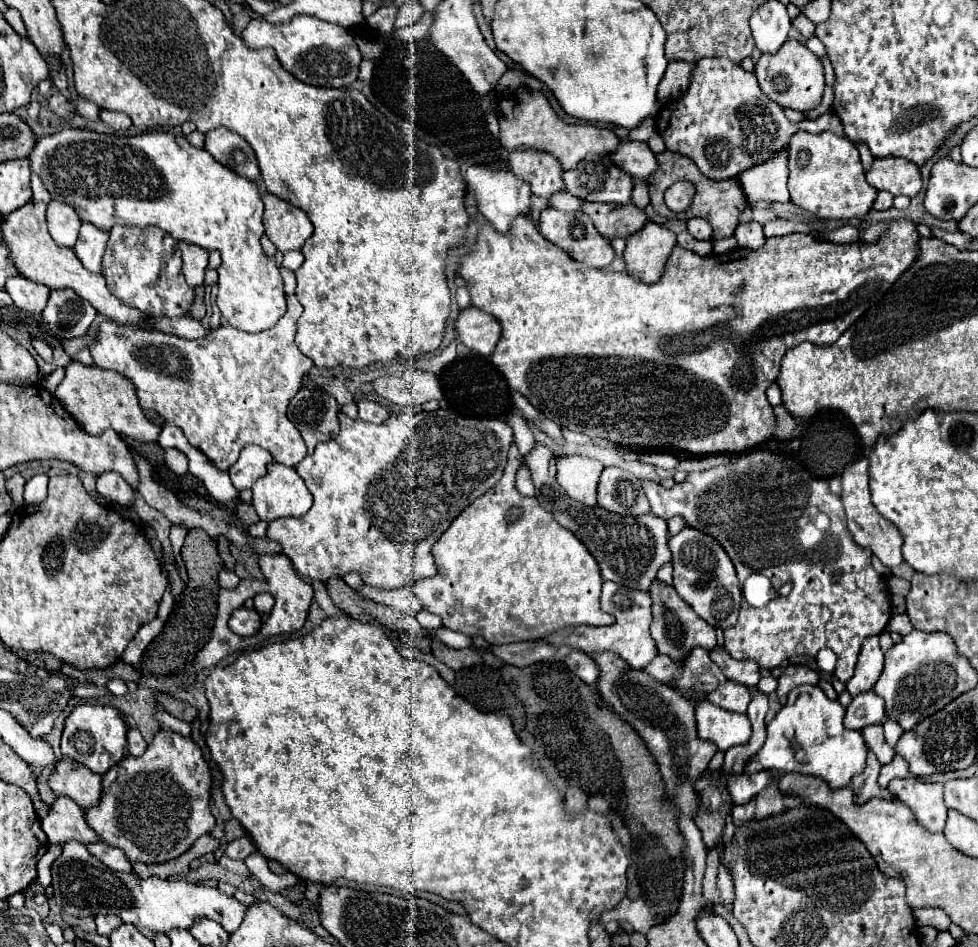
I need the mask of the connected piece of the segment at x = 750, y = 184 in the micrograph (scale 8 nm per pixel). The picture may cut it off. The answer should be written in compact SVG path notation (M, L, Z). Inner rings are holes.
M787 149L779 151L779 155L773 155L767 159L767 163L759 163L755 167L749 167L739 175L739 183L749 199L749 203L755 203L759 199L767 201L779 201L787 203L789 193L787 193Z

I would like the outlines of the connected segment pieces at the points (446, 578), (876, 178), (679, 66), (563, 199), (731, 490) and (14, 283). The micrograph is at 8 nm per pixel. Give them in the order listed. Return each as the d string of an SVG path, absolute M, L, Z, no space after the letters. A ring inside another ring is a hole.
M512 443L508 461L501 481L463 509L449 529L433 545L433 555L437 563L437 575L431 579L421 579L413 585L423 609L439 615L443 625L451 631L461 631L465 635L481 635L489 645L503 645L515 641L541 639L545 633L555 633L563 627L575 625L611 625L613 615L603 613L599 607L601 597L601 571L593 555L567 531L559 527L555 517L545 511L537 499L525 497L515 487L515 471L522 463L517 446ZM525 625L529 635L503 635Z
M903 157L873 159L871 169L865 173L867 183L875 189L885 189L893 195L917 195L921 191L921 175L915 163Z
M669 63L659 83L659 101L671 101L681 97L687 91L691 69L691 63Z
M559 191L549 197L549 205L555 209L563 209L563 211L577 211L581 201L575 199L569 191Z
M751 451L735 457L729 465L689 473L683 483L671 489L649 479L641 479L641 483L657 517L671 519L681 515L689 527L713 535L731 557L741 583L753 573L769 577L775 597L761 609L743 601L737 623L725 631L725 649L733 659L751 659L759 663L759 667L773 669L781 665L781 661L797 655L817 657L817 653L827 647L837 655L833 675L843 683L853 677L863 641L883 633L891 619L891 595L885 581L871 565L871 551L859 547L847 531L839 495L829 493L823 479L811 477L787 457L769 451Z
M21 275L7 279L5 289L11 295L13 303L19 309L23 309L23 311L27 311L31 315L37 315L37 313L41 313L45 309L49 293L51 293L51 289L47 285L35 283L31 279L27 279L27 277L21 277Z

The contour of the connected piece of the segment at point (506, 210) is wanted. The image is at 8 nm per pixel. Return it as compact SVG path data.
M459 163L459 173L467 185L467 189L473 193L477 201L477 209L483 213L483 217L501 233L507 233L511 227L511 221L527 213L529 215L529 197L531 189L523 179L517 179L517 175L511 169L491 169L487 165L469 165L469 163Z

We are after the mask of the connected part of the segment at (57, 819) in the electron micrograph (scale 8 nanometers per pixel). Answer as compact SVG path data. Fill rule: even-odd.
M57 797L51 805L49 815L41 821L49 843L65 843L65 841L79 841L79 843L97 843L99 835L85 823L85 811L75 805L69 797Z

